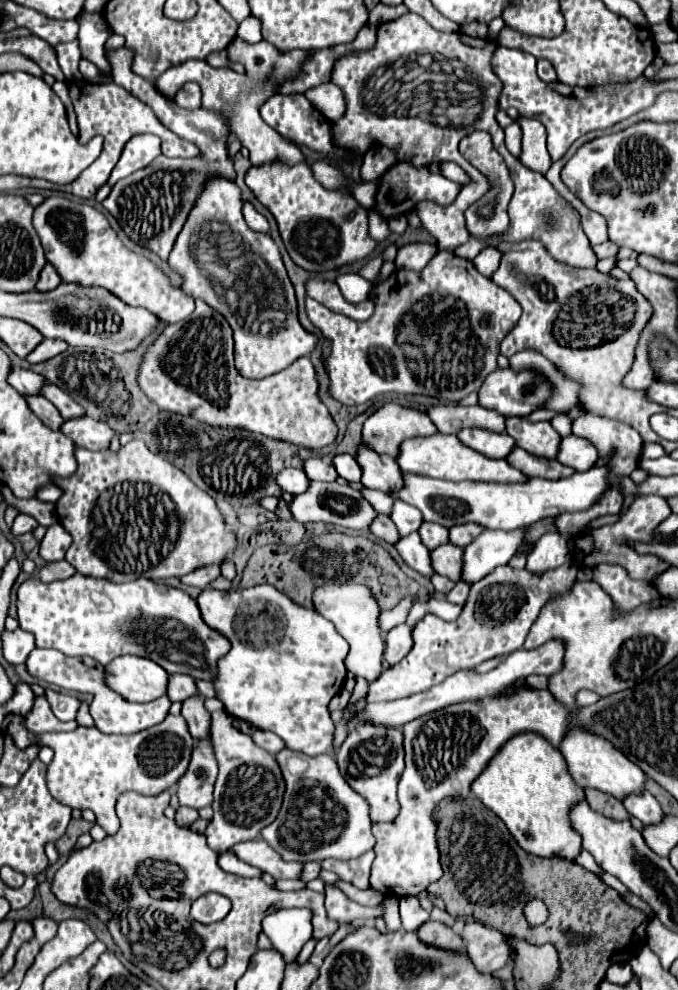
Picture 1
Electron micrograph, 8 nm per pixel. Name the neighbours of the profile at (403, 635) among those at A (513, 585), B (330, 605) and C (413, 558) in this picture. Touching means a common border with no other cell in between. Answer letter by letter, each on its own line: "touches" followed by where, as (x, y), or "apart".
A: touches (411, 638)
B: touches (384, 645)
C: apart

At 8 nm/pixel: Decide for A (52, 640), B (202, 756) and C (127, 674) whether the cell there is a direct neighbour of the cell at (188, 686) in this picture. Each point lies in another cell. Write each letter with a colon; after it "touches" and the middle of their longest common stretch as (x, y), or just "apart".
A: touches (183, 674)
B: apart
C: touches (167, 684)

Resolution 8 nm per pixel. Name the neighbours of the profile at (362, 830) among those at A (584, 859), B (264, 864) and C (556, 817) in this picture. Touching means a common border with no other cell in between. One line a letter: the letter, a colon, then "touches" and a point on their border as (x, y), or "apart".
A: apart
B: touches (277, 852)
C: apart

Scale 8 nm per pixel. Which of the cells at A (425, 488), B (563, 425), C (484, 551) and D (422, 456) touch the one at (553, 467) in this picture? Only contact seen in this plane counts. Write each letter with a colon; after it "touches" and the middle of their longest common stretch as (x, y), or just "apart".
A: touches (550, 478)
B: apart
C: apart
D: touches (515, 467)

